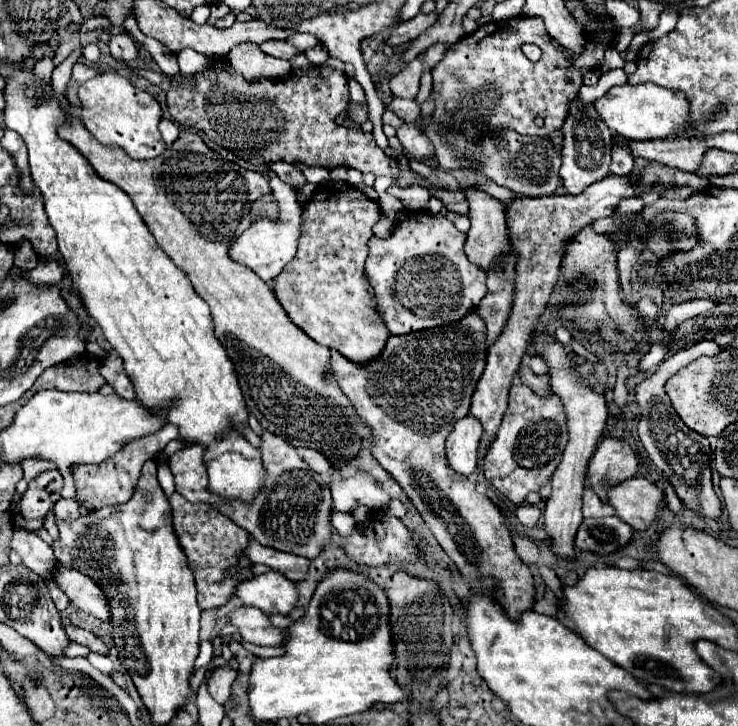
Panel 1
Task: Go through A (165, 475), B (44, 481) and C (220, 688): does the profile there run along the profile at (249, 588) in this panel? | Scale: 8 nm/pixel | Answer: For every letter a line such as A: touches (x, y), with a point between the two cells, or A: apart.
A: apart
B: apart
C: apart

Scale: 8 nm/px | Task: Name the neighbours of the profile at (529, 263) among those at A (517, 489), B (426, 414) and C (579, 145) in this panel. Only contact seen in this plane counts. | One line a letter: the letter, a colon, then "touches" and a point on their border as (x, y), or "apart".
A: touches (501, 420)
B: touches (478, 381)
C: touches (589, 186)

